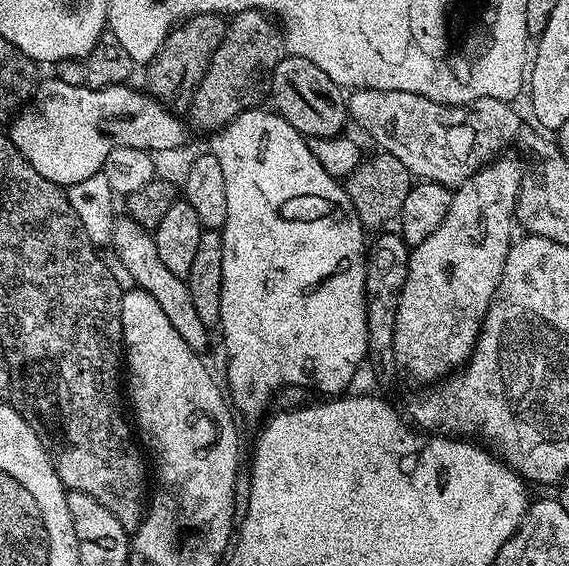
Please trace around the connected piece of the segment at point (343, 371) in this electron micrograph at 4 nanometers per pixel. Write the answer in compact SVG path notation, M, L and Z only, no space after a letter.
M256 108L239 114L228 126L214 135L209 146L210 153L221 160L221 172L225 172L225 201L229 203L227 219L221 231L223 255L221 256L221 316L218 329L223 330L223 350L227 353L227 382L225 390L229 402L236 411L247 418L262 419L272 405L275 391L282 386L305 386L320 390L323 396L339 396L355 378L359 365L364 365L367 356L367 297L365 296L365 272L367 271L368 247L363 247L365 227L360 222L353 204L349 200L344 183L329 176L321 168L317 156L309 148L307 138L270 109Z

